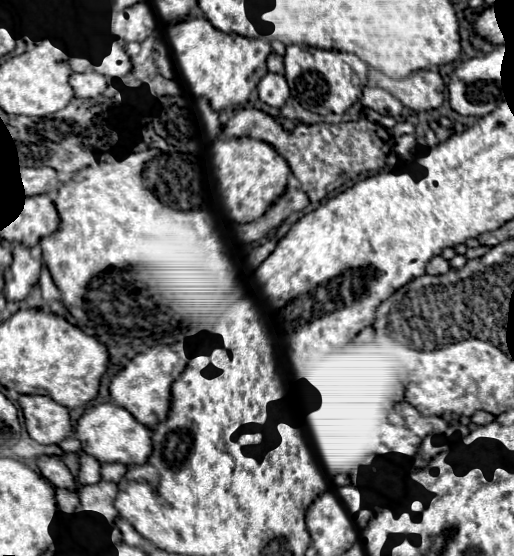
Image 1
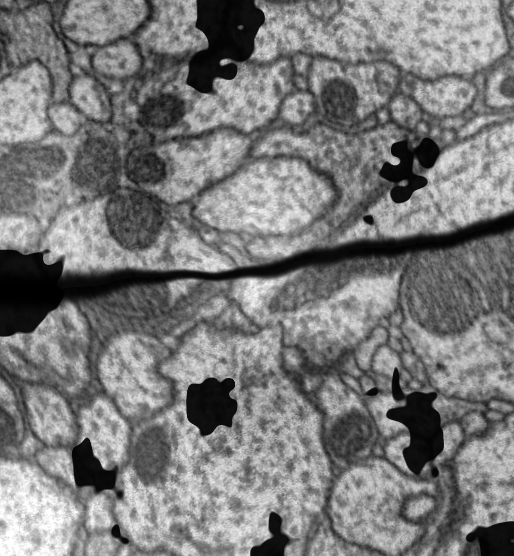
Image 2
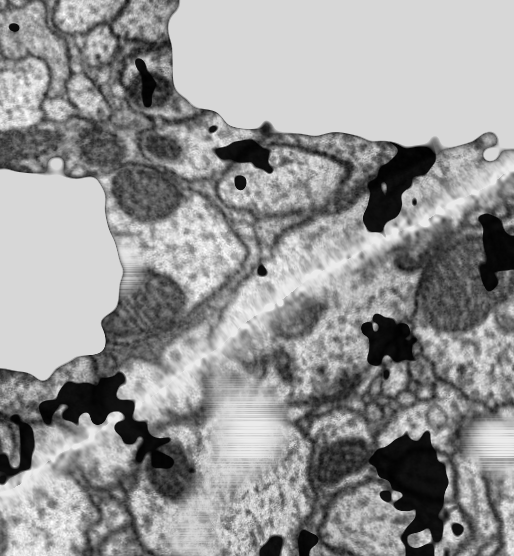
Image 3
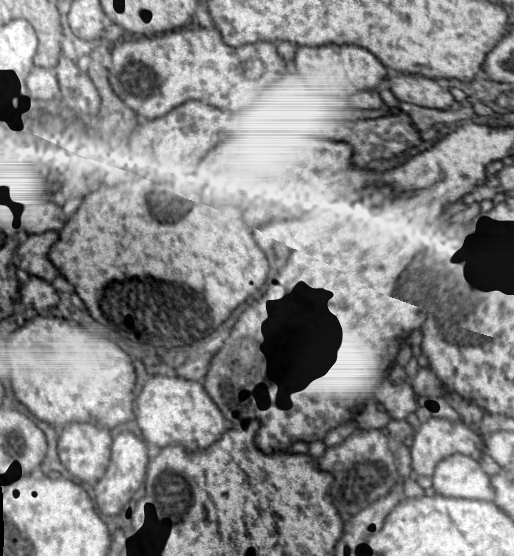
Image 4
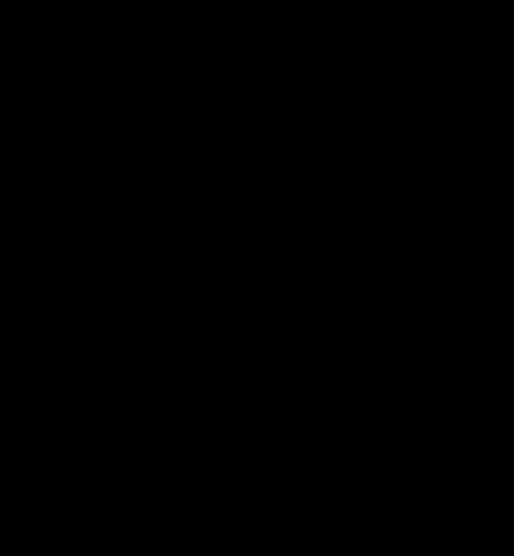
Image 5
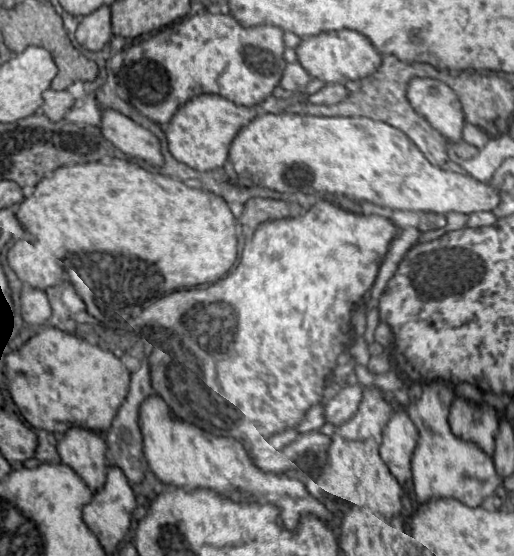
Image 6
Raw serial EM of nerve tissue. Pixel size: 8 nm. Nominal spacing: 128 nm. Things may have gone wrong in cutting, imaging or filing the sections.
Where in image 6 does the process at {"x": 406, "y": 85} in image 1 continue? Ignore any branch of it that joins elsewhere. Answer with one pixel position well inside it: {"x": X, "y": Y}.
{"x": 438, "y": 104}

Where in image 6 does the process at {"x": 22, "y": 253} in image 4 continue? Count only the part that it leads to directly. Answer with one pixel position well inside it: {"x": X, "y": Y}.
{"x": 34, "y": 259}

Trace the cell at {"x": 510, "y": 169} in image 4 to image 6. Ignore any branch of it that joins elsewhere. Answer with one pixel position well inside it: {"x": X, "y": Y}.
{"x": 355, "y": 158}

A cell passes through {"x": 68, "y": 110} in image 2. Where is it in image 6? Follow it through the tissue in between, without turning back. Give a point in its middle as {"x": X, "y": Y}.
{"x": 57, "y": 103}

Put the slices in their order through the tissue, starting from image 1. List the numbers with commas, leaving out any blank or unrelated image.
1, 2, 3, 4, 6

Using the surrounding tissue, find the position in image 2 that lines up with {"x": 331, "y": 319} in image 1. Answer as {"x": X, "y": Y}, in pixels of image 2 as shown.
{"x": 368, "y": 287}

